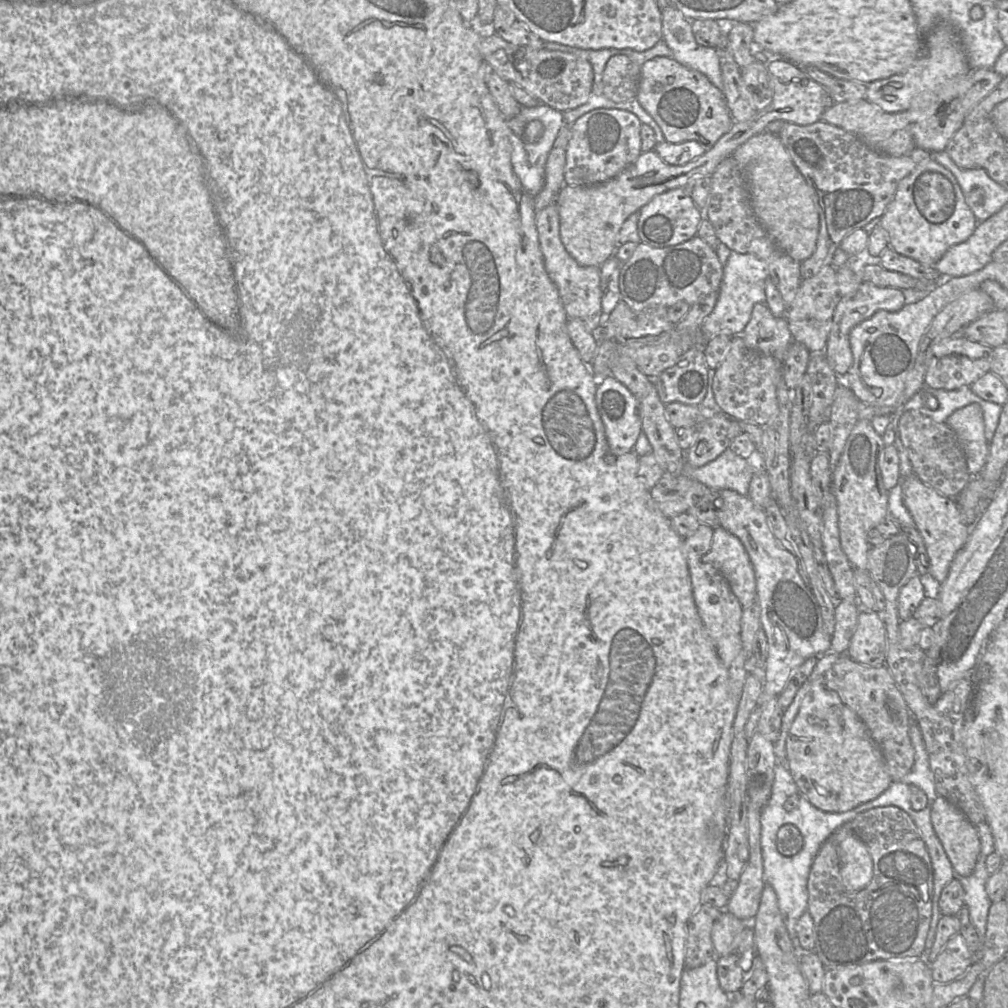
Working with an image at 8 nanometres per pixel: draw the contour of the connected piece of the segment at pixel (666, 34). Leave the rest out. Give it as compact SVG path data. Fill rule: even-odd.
M672 4L661 9L662 40L680 64L703 73L723 91L722 72L715 48L699 45L692 32L691 22Z

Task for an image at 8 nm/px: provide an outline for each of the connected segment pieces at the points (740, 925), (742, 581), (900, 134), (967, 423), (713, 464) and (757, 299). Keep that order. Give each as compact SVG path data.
M723 911L711 930L711 940L719 957L736 952L742 932L750 927L750 920L739 919L728 911Z
M723 528L714 529L708 559L728 581L744 609L756 603L755 572L738 537Z
M976 69L963 77L956 77L937 89L926 90L913 98L910 109L899 113L887 113L866 99L834 103L824 111L821 120L839 127L860 138L869 148L890 156L903 156L915 149L930 153L945 151L952 136L962 127L970 111L990 94L1002 81L1002 77L993 69Z
M970 404L957 409L947 418L945 424L956 435L965 454L969 473L977 476L983 469L988 455L988 442L984 435L980 406Z
M730 449L724 451L715 460L701 466L692 467L686 461L682 473L713 490L733 490L747 496L754 474L754 466Z
M731 251L726 264L723 266L723 277L718 289L718 300L712 313L702 322L699 327L700 334L707 340L720 334L739 335L743 332L746 325L750 321L753 307L760 303L765 304L765 284L769 277L769 269L767 264L759 257L753 254L742 254Z

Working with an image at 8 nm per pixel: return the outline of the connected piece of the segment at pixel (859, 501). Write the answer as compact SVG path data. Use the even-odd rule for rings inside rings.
M859 420L845 441L832 475L833 493L837 502L841 548L854 570L867 569L868 553L871 549L868 542L868 533L885 517L890 516L888 492L880 471L884 447L882 436L875 431L871 420Z

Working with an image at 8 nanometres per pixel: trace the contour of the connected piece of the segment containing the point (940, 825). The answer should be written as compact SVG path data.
M941 796L931 806L931 823L956 877L970 875L980 852L976 827L963 812Z

